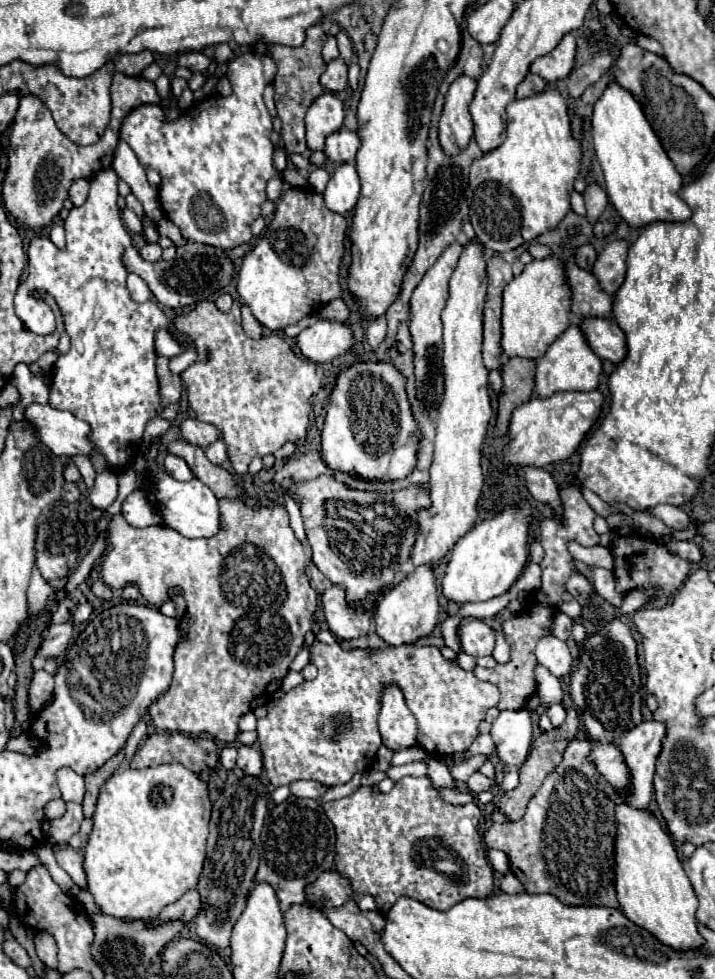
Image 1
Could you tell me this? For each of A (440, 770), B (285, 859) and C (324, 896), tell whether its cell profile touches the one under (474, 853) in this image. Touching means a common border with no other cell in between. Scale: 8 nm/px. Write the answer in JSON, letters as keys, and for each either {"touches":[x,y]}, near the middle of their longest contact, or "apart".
{"A":{"touches":[431,782]},"B":{"touches":[334,832]},"C":{"touches":[347,880]}}

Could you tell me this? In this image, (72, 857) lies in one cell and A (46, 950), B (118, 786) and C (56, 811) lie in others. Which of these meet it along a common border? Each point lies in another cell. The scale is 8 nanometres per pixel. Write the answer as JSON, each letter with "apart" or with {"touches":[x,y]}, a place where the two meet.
{"A":"apart","B":{"touches":[84,870]},"C":"apart"}

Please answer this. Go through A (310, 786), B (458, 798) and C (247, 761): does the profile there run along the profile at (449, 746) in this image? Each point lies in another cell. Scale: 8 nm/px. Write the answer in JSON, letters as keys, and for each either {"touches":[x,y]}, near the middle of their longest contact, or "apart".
{"A":{"touches":[312,780]},"B":"apart","C":{"touches":[261,758]}}

